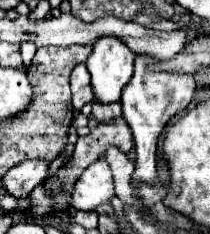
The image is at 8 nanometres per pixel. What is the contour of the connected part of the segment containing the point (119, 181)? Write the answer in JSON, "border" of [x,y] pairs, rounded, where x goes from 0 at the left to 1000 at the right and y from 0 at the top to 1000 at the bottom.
{"border":[[[552,624],[514,632],[505,641],[505,692],[524,701],[533,718],[533,744],[543,744],[543,795],[552,795],[552,838],[581,855],[590,880],[610,880],[610,863],[629,863],[629,684],[552,641]]]}

